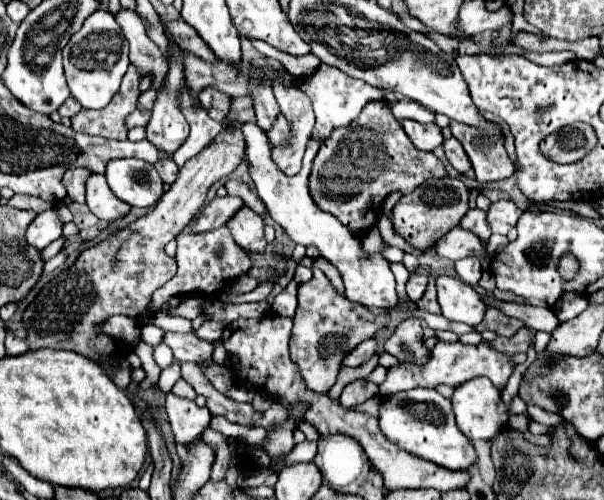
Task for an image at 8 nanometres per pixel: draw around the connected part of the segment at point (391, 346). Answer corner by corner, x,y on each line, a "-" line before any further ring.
407,317
385,341
383,349
397,357
401,363
425,365
431,359
431,351
423,345
421,323
415,317

